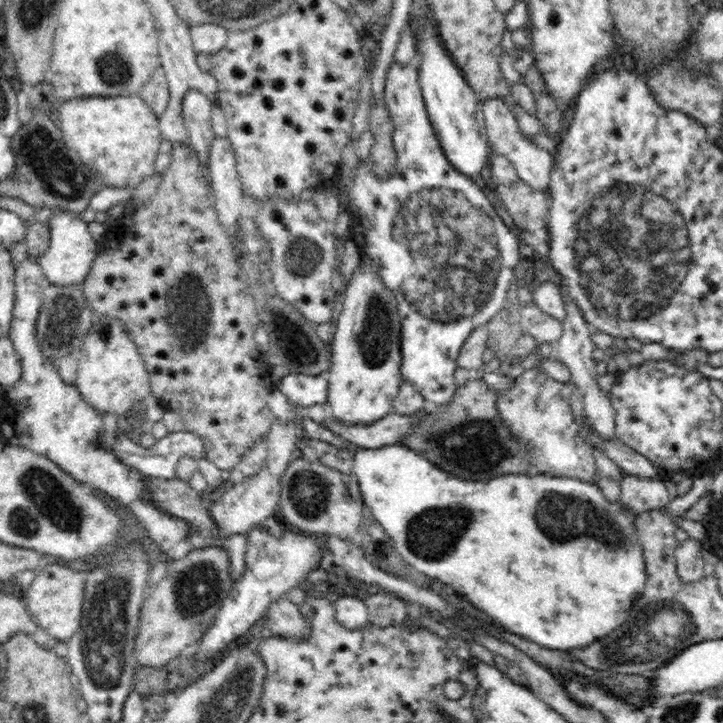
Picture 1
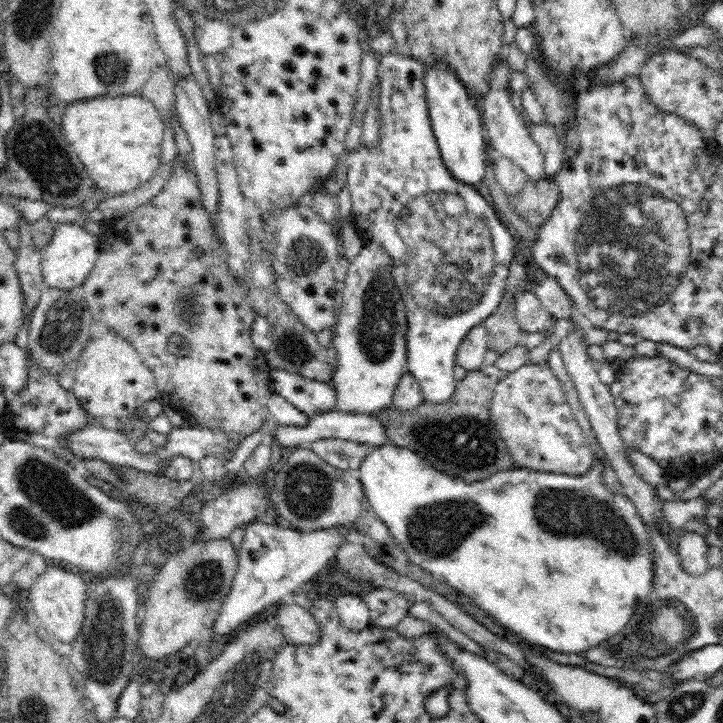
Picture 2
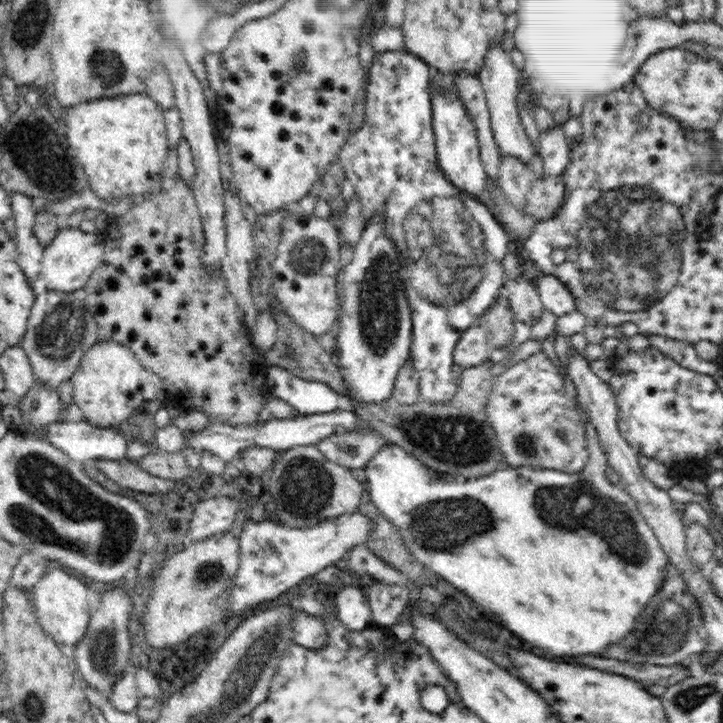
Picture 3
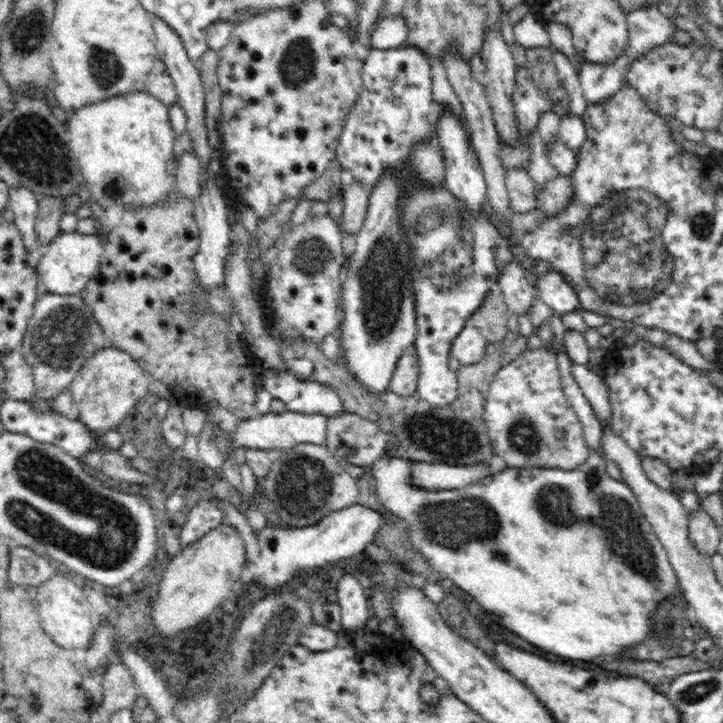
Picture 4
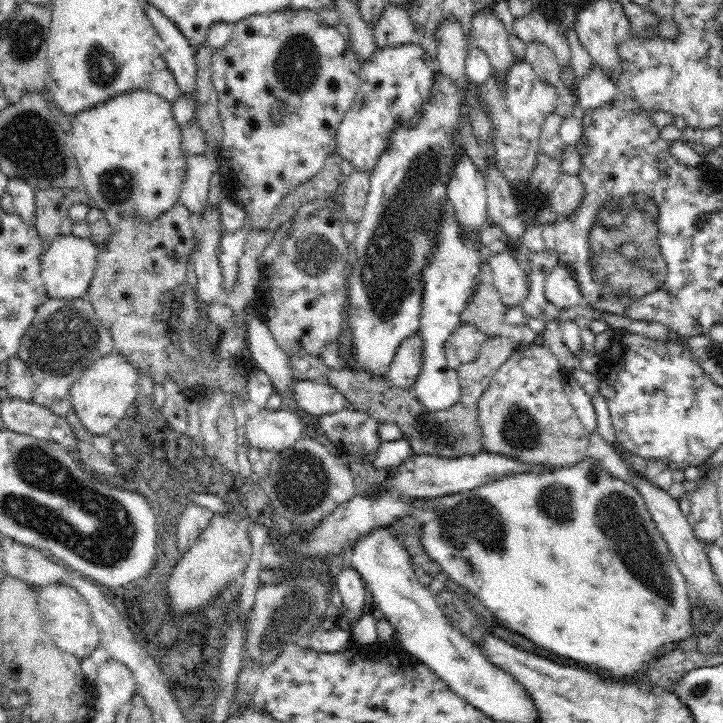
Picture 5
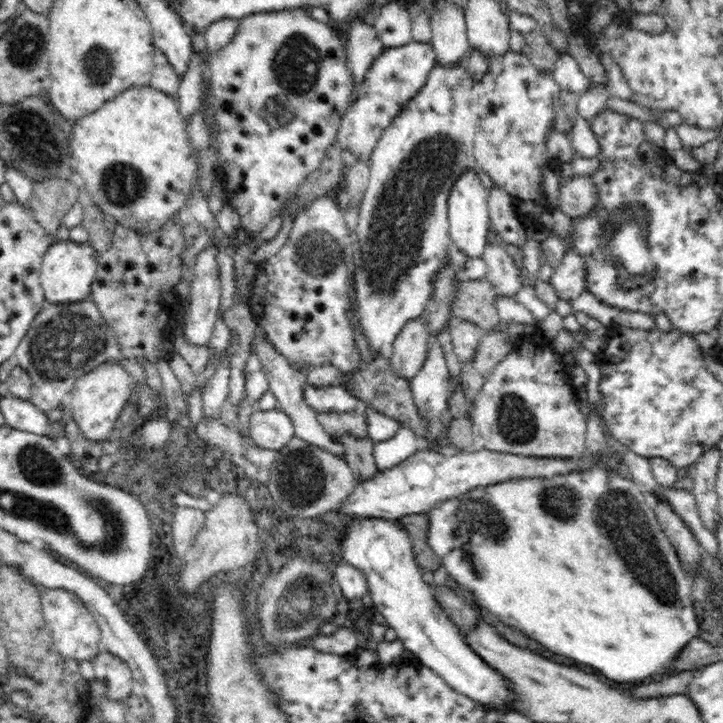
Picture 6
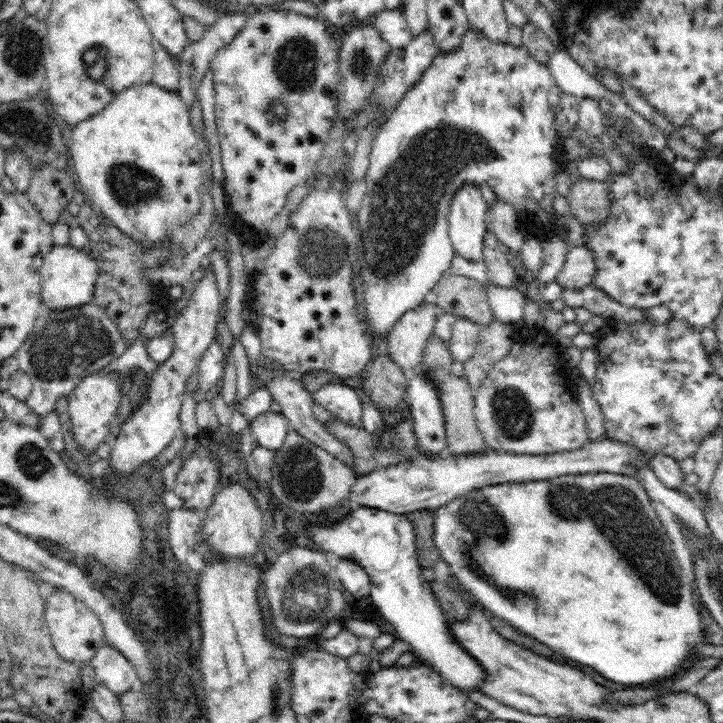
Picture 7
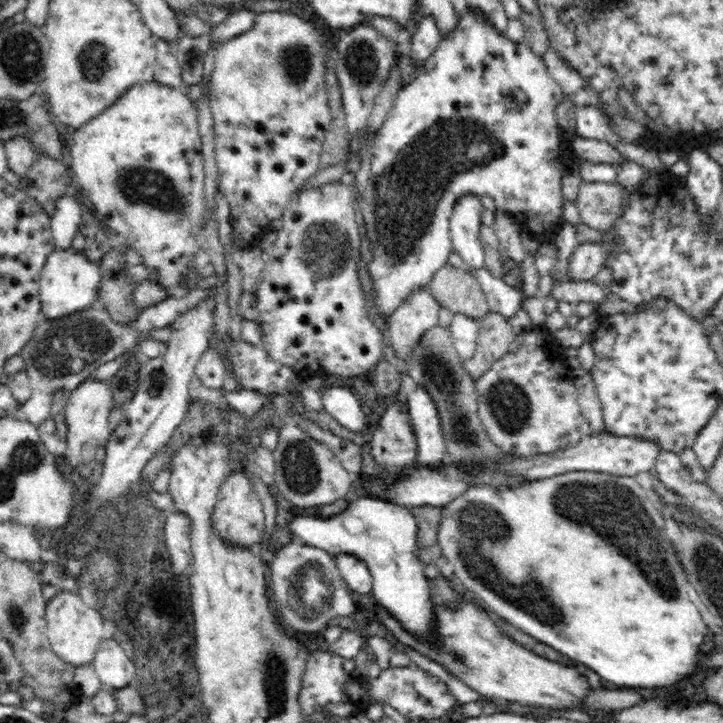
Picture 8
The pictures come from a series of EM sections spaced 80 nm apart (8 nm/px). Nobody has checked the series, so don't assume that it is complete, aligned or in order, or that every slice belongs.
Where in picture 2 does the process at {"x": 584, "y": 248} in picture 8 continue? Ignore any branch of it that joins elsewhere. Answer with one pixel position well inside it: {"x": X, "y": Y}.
{"x": 554, "y": 299}

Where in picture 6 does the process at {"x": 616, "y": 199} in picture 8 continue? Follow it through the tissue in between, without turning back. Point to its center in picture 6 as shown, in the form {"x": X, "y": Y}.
{"x": 577, "y": 197}

